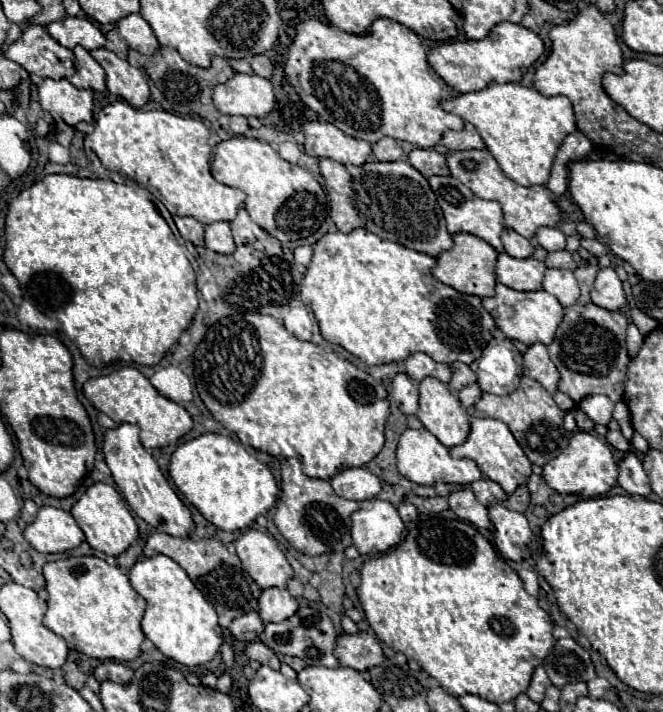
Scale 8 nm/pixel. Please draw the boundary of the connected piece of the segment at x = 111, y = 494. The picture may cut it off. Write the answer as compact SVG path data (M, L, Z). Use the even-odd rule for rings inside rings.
M95 483L91 485L83 495L81 499L73 505L71 509L77 525L81 525L85 537L87 537L87 543L105 553L105 555L121 555L129 545L133 545L139 537L139 531L137 531L137 523L131 515L131 511L127 509L127 503L123 501L123 497L115 491L115 487L111 485L105 485L105 483Z

